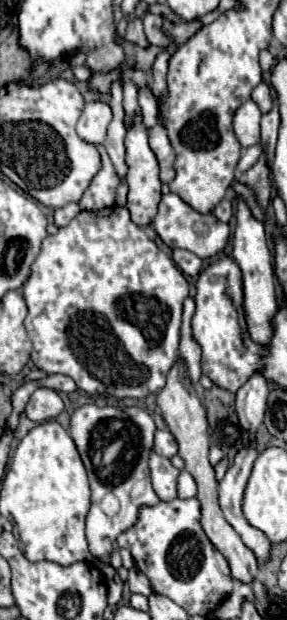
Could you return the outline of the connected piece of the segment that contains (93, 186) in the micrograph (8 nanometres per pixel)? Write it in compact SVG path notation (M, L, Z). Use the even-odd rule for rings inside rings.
M97 146L97 150L101 154L101 168L79 200L81 210L101 210L113 206L117 200L117 188L123 184L123 178L115 172L105 148Z

